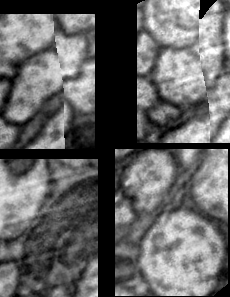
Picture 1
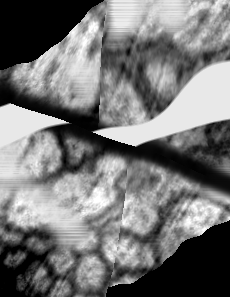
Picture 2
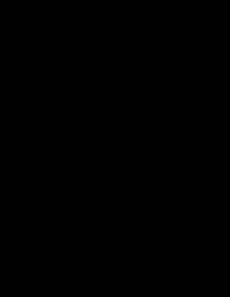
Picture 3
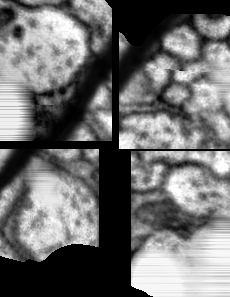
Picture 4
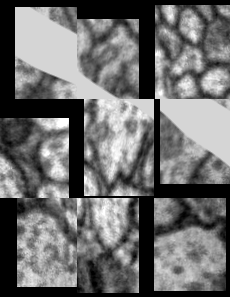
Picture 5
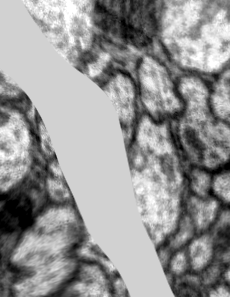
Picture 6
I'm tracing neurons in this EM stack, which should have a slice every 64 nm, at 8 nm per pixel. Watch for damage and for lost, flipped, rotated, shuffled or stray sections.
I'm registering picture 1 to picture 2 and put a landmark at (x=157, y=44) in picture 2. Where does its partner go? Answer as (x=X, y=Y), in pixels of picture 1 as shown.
(x=203, y=160)

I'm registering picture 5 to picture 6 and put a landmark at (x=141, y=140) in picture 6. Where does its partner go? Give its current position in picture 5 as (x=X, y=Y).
(x=103, y=152)

